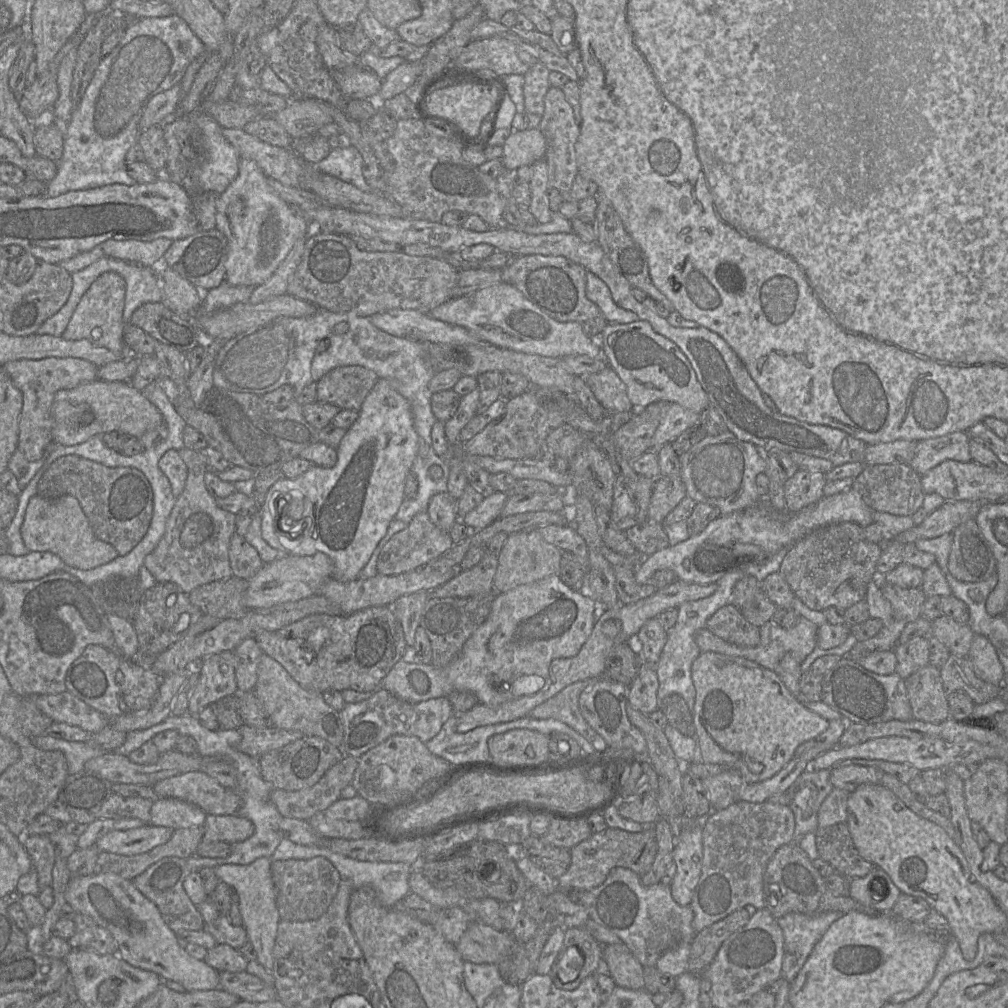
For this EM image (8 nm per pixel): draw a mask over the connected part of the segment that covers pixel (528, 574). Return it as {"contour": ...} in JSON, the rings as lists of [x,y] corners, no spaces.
{"contour":[[[537,528],[509,534],[498,555],[494,577],[494,591],[504,593],[520,585],[533,583],[551,575],[558,575],[562,552],[543,539]]]}

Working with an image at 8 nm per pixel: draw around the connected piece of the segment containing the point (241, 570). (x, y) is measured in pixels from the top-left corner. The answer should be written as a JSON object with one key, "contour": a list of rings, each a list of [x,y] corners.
{"contour":[[[235,532],[230,540],[229,562],[233,575],[244,580],[252,578],[264,564],[257,550]]]}

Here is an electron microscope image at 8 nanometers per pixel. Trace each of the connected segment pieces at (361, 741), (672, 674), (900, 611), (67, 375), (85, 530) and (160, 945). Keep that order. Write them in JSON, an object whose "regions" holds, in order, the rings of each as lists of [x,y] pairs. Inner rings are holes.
{"regions":[[[[382,689],[364,701],[345,703],[340,712],[344,730],[342,751],[345,755],[358,759],[396,734],[418,737],[425,744],[439,733],[443,724],[453,714],[454,710],[447,697],[409,703]]],[[[783,547],[769,560],[763,563],[747,563],[741,565],[737,570],[725,574],[717,581],[716,591],[708,597],[694,601],[684,602],[678,606],[678,617],[675,625],[667,632],[667,641],[662,650],[660,659],[655,665],[659,687],[657,691],[658,707],[660,702],[671,694],[680,695],[692,712],[695,704],[695,687],[691,676],[691,666],[694,660],[702,653],[696,644],[695,634],[698,630],[706,627],[706,622],[718,609],[731,602],[733,588],[738,580],[747,574],[751,574],[761,583],[769,574],[778,572],[783,558],[790,547]]],[[[881,579],[881,591],[892,607],[893,620],[910,623],[921,616],[926,595],[921,588],[905,589],[884,583]]],[[[49,357],[40,360],[15,360],[2,365],[13,384],[22,392],[23,406],[19,417],[17,449],[32,462],[39,460],[46,446],[53,441],[52,404],[57,392],[77,387],[98,379],[98,367],[81,358]]],[[[36,494],[31,497],[20,532],[23,543],[29,551],[51,552],[65,564],[80,570],[96,568],[119,556],[111,544],[99,540],[94,535],[78,500],[71,495],[44,498]]],[[[112,872],[72,878],[65,892],[65,900],[77,913],[90,917],[99,927],[108,930],[118,944],[118,956],[130,965],[157,973],[163,981],[180,983],[186,991],[214,990],[219,987],[220,973],[198,960],[180,946],[177,935],[164,922],[157,906],[144,896],[131,880]]]]}

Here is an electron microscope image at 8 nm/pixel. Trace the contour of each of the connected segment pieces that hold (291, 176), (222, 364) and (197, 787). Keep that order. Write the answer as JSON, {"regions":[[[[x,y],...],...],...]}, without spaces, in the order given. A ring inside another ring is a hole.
{"regions":[[[[222,128],[222,134],[235,147],[240,158],[255,161],[268,178],[299,187],[304,160],[292,147],[271,145],[243,129]]],[[[318,308],[311,316],[278,317],[226,341],[216,357],[213,384],[218,388],[259,396],[290,385],[296,399],[304,387],[340,366],[362,366],[375,372],[379,378],[386,379],[409,402],[418,435],[418,452],[411,468],[418,481],[418,490],[414,498],[404,499],[395,515],[396,519],[409,524],[416,514],[427,511],[429,501],[435,494],[448,491],[450,475],[449,465],[435,452],[432,444],[432,429],[437,419],[431,407],[429,382],[435,372],[428,363],[428,345],[428,342],[418,339],[388,334],[374,326],[369,317]],[[341,322],[346,323],[348,329],[337,333],[335,327]],[[324,339],[329,340],[327,349],[317,352],[318,344]],[[433,465],[443,470],[440,480],[433,480],[429,475]]],[[[202,770],[169,777],[152,785],[164,798],[177,798],[198,806],[207,815],[234,815],[241,805],[240,797]]]]}

